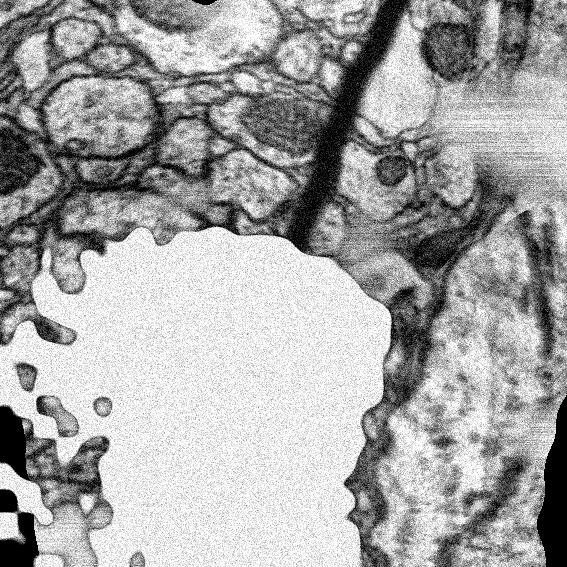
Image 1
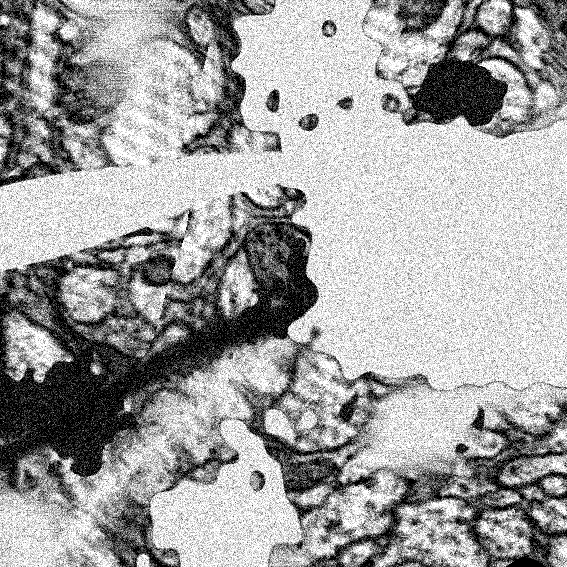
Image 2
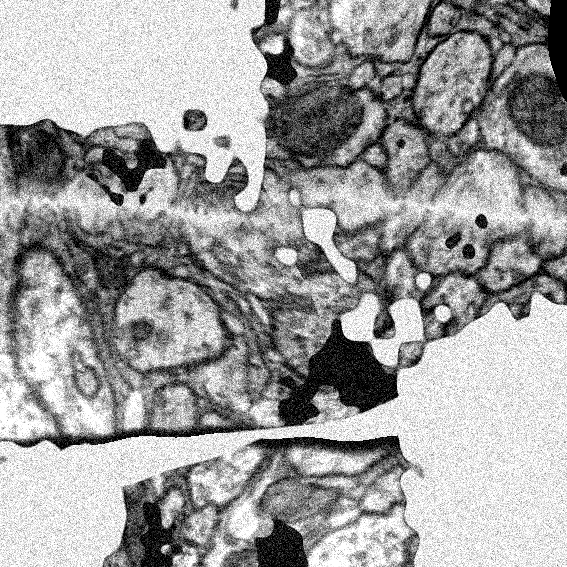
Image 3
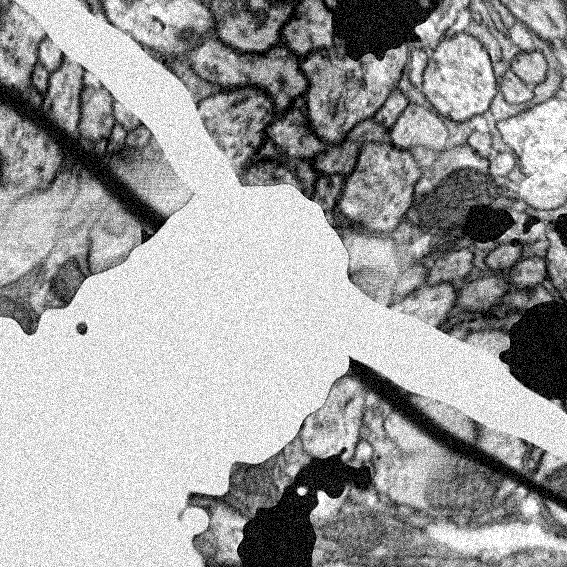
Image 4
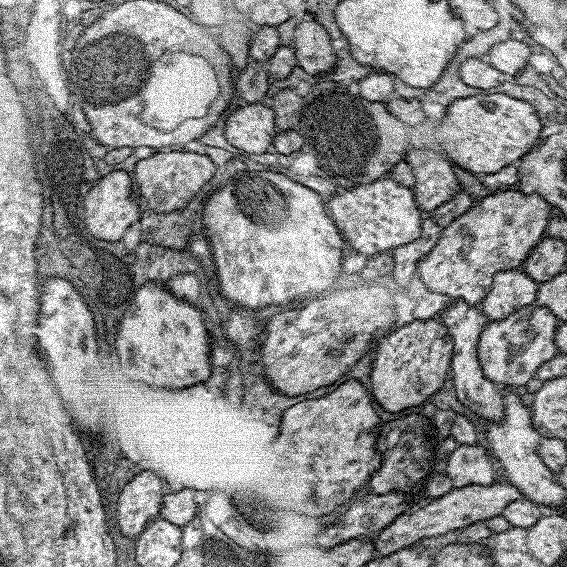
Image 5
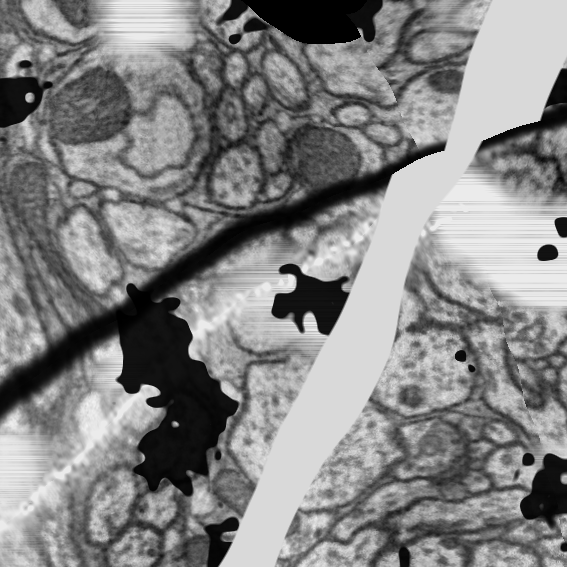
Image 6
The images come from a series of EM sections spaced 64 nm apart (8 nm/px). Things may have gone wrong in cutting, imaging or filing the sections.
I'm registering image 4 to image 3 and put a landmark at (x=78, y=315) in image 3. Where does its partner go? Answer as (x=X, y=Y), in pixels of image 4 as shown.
(x=224, y=509)

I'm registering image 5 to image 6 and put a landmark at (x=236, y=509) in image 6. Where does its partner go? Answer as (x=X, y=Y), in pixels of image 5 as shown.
(x=246, y=521)

